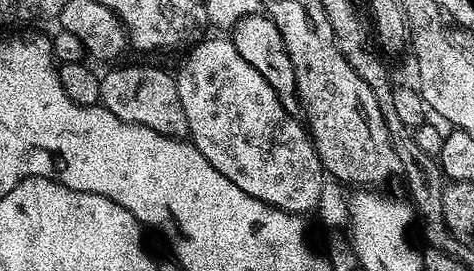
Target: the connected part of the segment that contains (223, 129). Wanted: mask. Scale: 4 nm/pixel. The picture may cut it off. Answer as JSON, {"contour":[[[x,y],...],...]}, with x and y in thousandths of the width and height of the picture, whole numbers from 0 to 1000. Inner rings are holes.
{"contour":[[[458,140],[466,144],[432,144],[426,159],[411,162],[401,181],[390,236],[376,262],[369,262],[378,373],[386,373],[386,417],[395,432],[395,461],[399,465],[397,509],[420,550],[420,565],[428,565],[428,579],[437,579],[437,594],[445,594],[445,609],[454,609],[454,624],[462,624],[462,638],[470,638],[470,653],[479,653],[479,668],[496,668],[496,683],[504,683],[504,697],[513,697],[513,712],[530,712],[530,727],[622,793],[641,797],[643,779],[667,782],[669,749],[677,734],[677,716],[690,672],[690,635],[673,594],[669,557],[660,546],[660,520],[652,509],[650,480],[639,465],[633,435],[620,432],[593,384],[593,362],[580,343],[580,328],[572,328],[572,314],[563,314],[555,269],[546,269],[546,255],[521,240],[521,225],[513,225],[513,210],[504,210],[504,181],[496,181],[489,140]]]}

